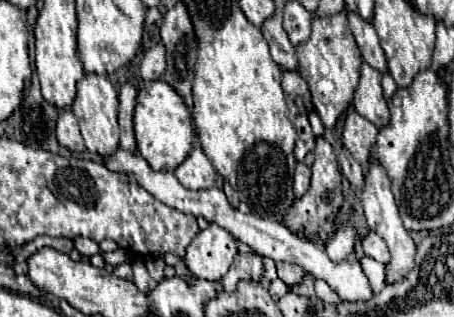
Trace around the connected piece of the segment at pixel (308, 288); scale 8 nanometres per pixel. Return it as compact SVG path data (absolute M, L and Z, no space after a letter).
M305 273L303 279L301 279L297 285L289 287L289 289L291 289L291 293L301 295L301 297L315 297L313 285L315 285L315 277L311 277L311 273Z

